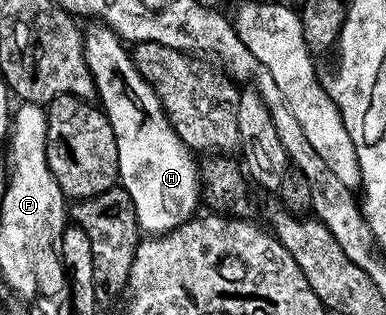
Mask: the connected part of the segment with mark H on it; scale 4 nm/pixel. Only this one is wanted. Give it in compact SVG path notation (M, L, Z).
M92 23L89 25L92 25L92 26L90 26L89 29L85 28L83 30L84 54L86 55L86 63L90 67L90 71L92 72L92 78L94 79L94 83L96 84L96 97L98 98L99 108L103 109L104 113L108 116L108 122L110 123L110 127L114 131L114 135L116 136L116 142L118 143L118 171L120 172L120 176L118 178L119 184L130 195L130 199L134 199L134 211L136 212L136 218L138 219L138 223L140 224L141 230L143 230L143 232L145 234L159 235L162 233L169 233L172 229L178 228L183 221L191 221L194 214L197 212L196 204L198 204L200 201L200 193L202 195L202 173L201 173L201 170L198 168L198 163L197 163L197 167L196 167L196 161L194 158L192 158L192 157L195 157L193 150L189 149L188 146L186 146L182 143L182 139L180 138L180 136L178 134L176 134L172 124L170 122L168 122L168 116L164 113L164 108L162 107L162 103L158 99L158 95L150 87L150 83L146 83L146 79L142 79L142 75L138 71L138 67L134 67L134 63L132 62L132 55L131 55L130 49L129 49L129 46L127 44L125 44L125 42L121 41L120 36L118 36L118 34L115 31L113 31L113 29L111 29L111 27L109 27L108 25L103 24L103 23Z

